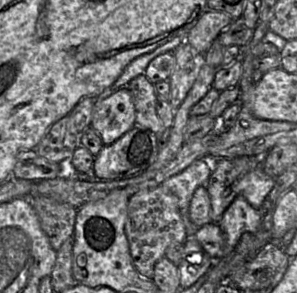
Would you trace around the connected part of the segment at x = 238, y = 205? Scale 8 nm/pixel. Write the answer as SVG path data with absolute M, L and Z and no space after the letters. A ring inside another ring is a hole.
M237 195L224 212L219 225L225 236L223 257L229 255L246 233L255 234L262 224L262 209L251 206L246 198Z

